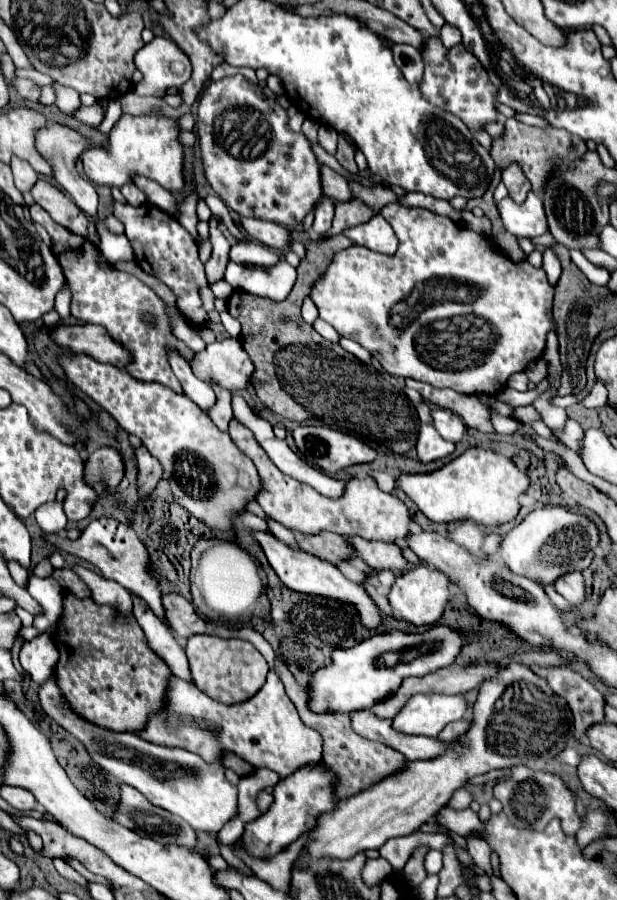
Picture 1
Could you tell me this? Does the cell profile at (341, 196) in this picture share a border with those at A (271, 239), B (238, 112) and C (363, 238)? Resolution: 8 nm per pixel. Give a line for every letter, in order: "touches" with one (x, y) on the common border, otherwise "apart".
A: apart
B: touches (321, 180)
C: apart

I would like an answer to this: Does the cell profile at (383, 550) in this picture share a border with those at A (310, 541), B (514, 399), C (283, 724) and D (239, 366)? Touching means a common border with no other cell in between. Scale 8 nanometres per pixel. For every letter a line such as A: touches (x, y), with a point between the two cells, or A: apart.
A: touches (349, 545)
B: apart
C: apart
D: apart

